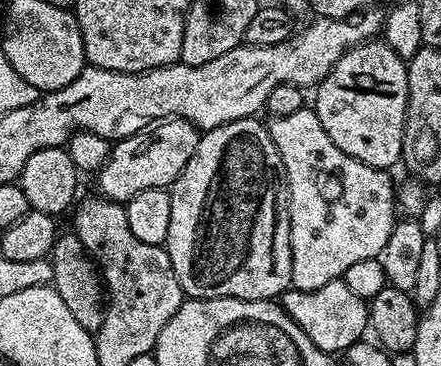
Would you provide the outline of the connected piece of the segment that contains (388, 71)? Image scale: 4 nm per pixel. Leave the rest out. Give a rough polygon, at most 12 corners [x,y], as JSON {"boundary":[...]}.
{"boundary":[[382,38],[349,50],[313,111],[349,158],[403,159],[407,61]]}

